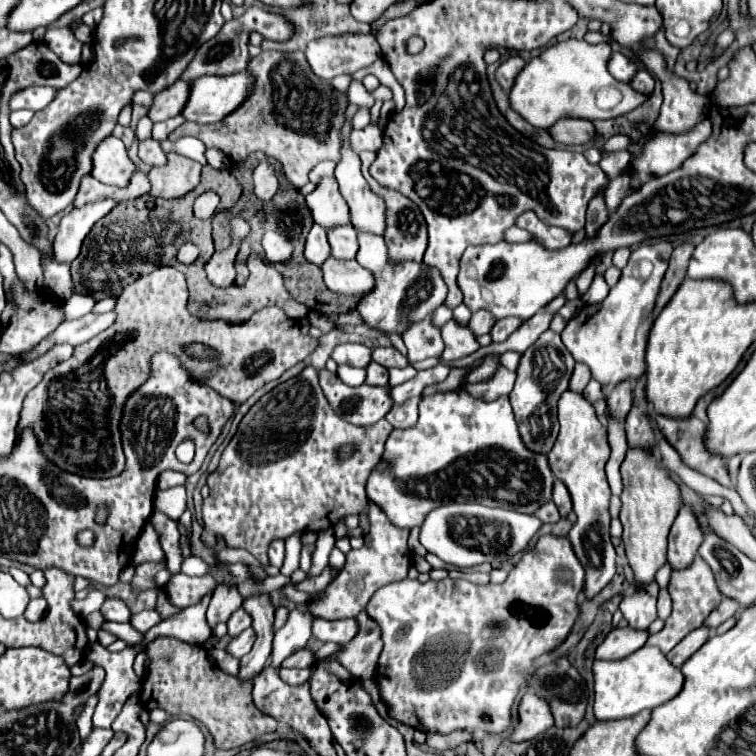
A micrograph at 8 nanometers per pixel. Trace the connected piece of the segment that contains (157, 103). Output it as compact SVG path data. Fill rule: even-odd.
M175 81L163 93L153 95L153 105L147 111L147 117L151 121L165 121L169 117L179 115L185 101L189 97L189 83L187 81Z

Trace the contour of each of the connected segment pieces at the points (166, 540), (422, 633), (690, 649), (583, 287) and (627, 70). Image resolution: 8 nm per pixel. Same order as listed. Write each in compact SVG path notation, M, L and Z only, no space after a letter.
M155 511L149 521L155 527L155 531L159 535L159 543L163 547L165 555L167 555L167 569L175 575L179 571L179 567L181 567L181 561L183 561L181 543L179 543L181 533L177 529L177 523L167 519L167 515L163 515L159 511Z
M543 535L543 537L539 537L539 541L533 549L523 553L521 561L511 569L505 583L499 583L499 585L491 585L491 583L489 585L475 585L475 583L469 583L465 579L455 581L455 579L447 577L443 581L431 581L429 579L427 583L419 583L417 579L403 579L399 583L391 583L391 585L381 587L371 597L371 603L367 605L365 613L373 621L377 621L381 627L383 651L379 657L379 667L377 667L377 683L379 683L383 701L389 705L389 715L395 717L397 721L411 725L415 729L421 729L421 731L439 731L439 733L451 733L455 729L473 729L473 731L481 729L481 731L489 731L489 733L505 731L511 723L511 707L513 707L513 701L517 697L517 691L527 681L527 679L523 679L521 671L525 671L533 663L535 657L555 649L565 639L565 635L571 631L571 627L577 619L577 613L579 613L577 601L579 601L579 593L583 591L583 577L585 577L583 567L575 557L569 539Z
M699 627L695 631L691 631L683 641L679 641L679 645L675 645L675 649L671 649L667 653L667 659L671 661L671 665L681 667L709 637L709 629L707 627Z
M593 261L587 269L583 269L583 273L577 277L577 289L579 289L579 293L583 295L585 291L587 291L587 287L591 285L591 281L593 281L593 277L595 277L595 269L597 269L597 265L599 265L601 261Z
M611 55L609 61L607 61L607 69L617 81L623 81L623 83L627 83L637 71L635 63L629 57L623 57L623 55Z

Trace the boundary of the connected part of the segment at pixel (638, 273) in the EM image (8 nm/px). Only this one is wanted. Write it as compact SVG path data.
M669 241L639 243L633 247L627 267L621 271L621 279L609 289L605 301L585 305L577 317L573 317L561 333L565 347L571 351L577 363L585 363L591 369L595 381L603 387L615 389L619 381L637 383L645 375L645 347L647 335L655 321L655 301L661 289L661 281L667 273L673 245Z

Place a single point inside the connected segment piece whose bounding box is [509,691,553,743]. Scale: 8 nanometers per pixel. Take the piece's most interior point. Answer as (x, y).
(534, 716)

